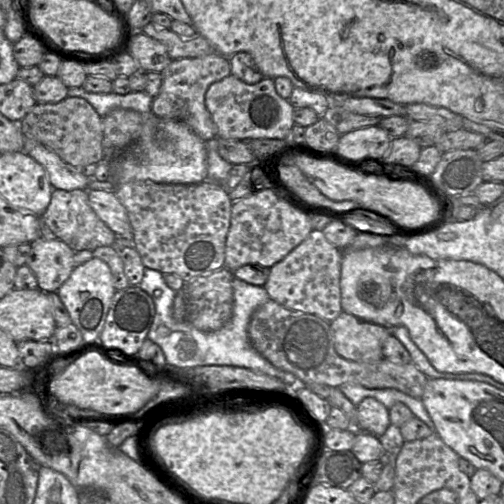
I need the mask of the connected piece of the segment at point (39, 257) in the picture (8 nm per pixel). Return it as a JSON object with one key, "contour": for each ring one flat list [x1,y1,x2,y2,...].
{"contour":[[42,237,31,243,26,266,34,273,38,289,57,293,75,269,74,251,55,237]]}

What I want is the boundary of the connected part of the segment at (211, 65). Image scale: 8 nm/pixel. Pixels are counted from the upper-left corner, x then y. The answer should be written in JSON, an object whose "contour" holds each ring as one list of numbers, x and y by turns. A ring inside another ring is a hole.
{"contour":[[214,53,203,57,174,59,160,73,162,84,153,98,151,112,161,119,184,122,204,141,216,138,217,128,206,107,205,94,211,84,231,74,229,58]]}

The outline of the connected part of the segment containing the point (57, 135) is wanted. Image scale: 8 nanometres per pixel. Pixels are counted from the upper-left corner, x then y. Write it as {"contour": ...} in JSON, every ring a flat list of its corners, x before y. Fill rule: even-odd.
{"contour":[[68,96,55,103,36,103,19,122,19,126,25,138,44,145,76,168,104,160,102,117,81,97]]}

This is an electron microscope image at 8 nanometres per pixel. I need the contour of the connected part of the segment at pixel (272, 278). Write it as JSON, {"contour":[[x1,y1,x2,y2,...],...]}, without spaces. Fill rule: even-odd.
{"contour":[[313,229,300,245,270,268,263,287,270,299,286,309,313,314,330,323,342,313,341,258,342,250,328,242,322,231]]}

